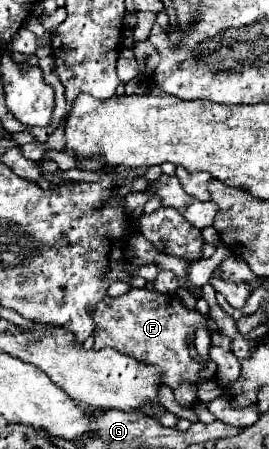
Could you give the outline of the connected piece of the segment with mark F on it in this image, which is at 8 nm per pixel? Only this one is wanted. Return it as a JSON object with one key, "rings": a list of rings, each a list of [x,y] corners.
{"rings":[[[131,287],[121,297],[109,297],[97,305],[95,309],[95,349],[113,347],[123,355],[129,355],[141,363],[155,365],[161,369],[163,385],[177,389],[181,383],[201,383],[199,371],[207,367],[205,361],[195,361],[189,355],[189,335],[201,327],[209,327],[209,315],[199,313],[197,309],[185,307],[179,299],[167,299],[167,295],[149,291],[149,289],[135,289]]]}

